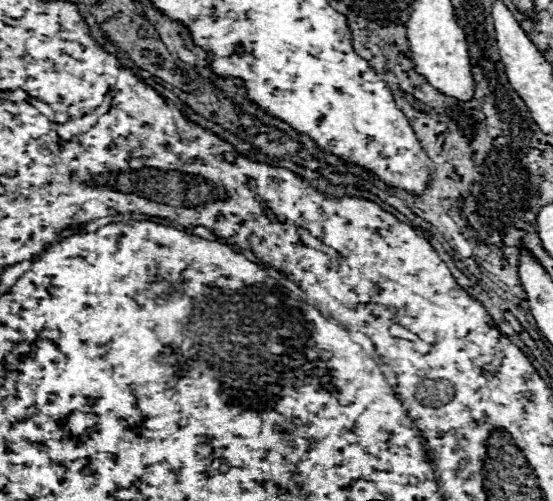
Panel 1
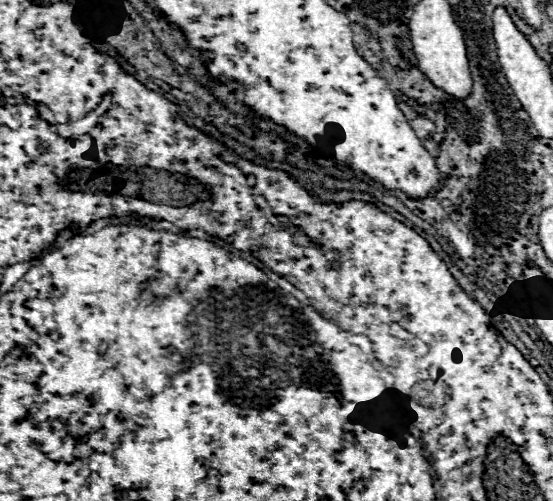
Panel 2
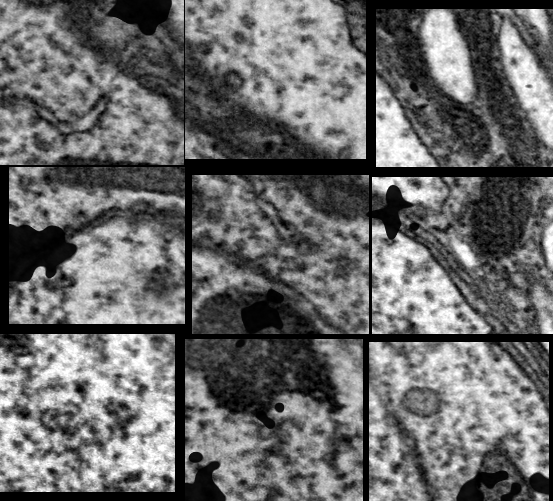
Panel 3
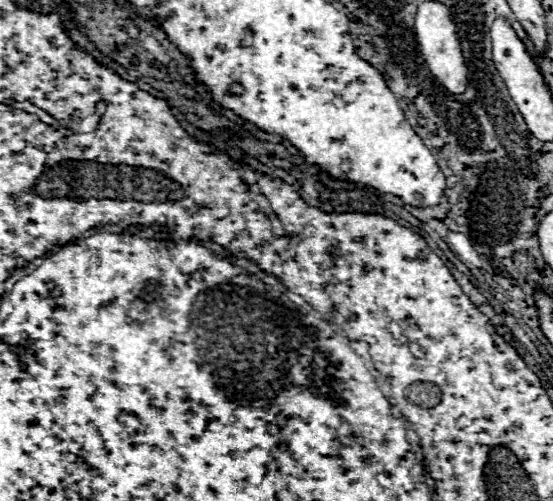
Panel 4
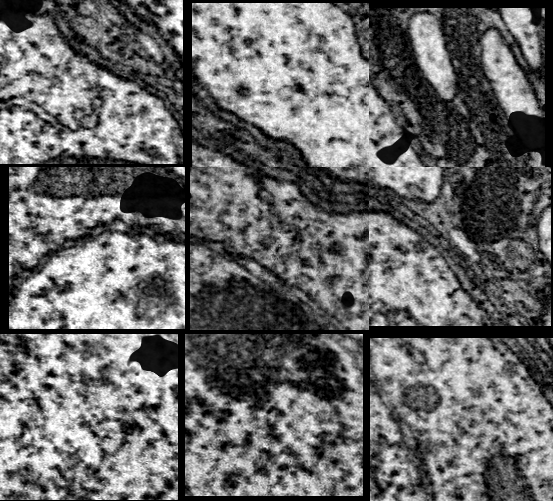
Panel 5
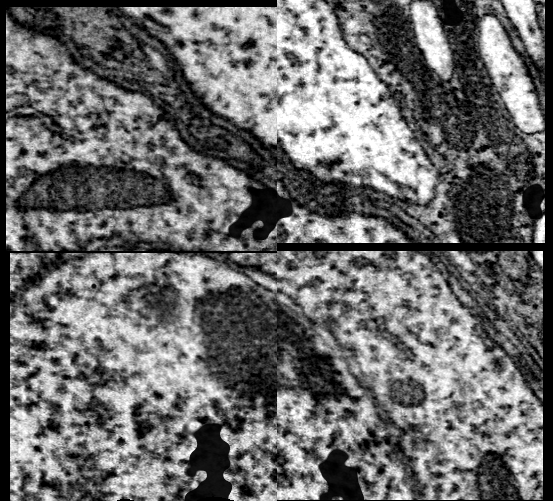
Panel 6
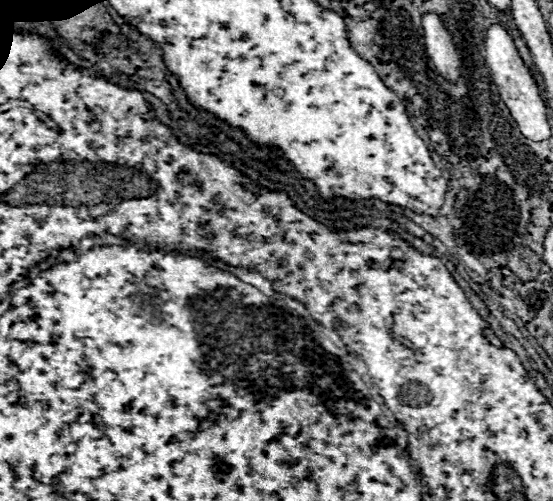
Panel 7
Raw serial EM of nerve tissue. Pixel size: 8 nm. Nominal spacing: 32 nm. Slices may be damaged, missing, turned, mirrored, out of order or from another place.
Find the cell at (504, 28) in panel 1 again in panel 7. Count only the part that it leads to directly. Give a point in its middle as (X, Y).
(517, 87)

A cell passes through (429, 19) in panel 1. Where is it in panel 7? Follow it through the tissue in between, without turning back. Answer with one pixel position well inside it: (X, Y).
(438, 43)

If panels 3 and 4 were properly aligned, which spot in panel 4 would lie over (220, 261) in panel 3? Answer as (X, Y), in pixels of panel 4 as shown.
(212, 253)

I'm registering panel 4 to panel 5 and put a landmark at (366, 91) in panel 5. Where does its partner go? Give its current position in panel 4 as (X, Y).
(359, 89)

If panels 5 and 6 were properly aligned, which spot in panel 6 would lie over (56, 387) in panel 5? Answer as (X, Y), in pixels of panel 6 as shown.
(71, 390)

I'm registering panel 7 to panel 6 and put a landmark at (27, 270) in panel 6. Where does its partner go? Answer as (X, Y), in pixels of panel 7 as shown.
(18, 268)

